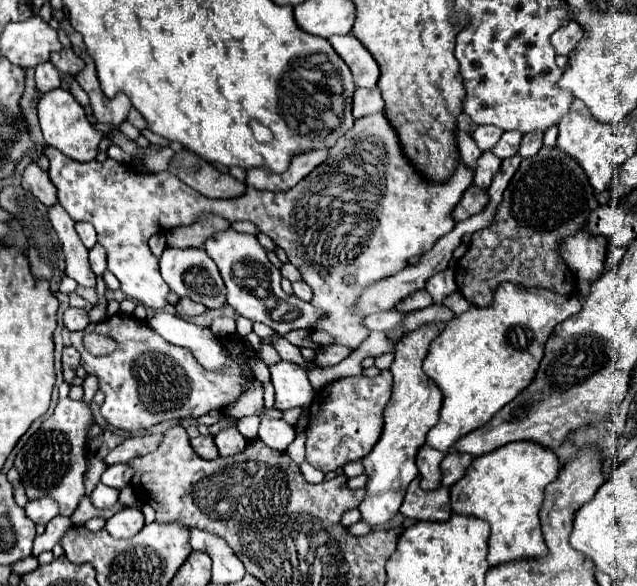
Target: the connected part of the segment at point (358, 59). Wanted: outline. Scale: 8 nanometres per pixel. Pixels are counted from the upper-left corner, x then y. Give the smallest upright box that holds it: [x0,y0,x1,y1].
[327,35,379,87]

